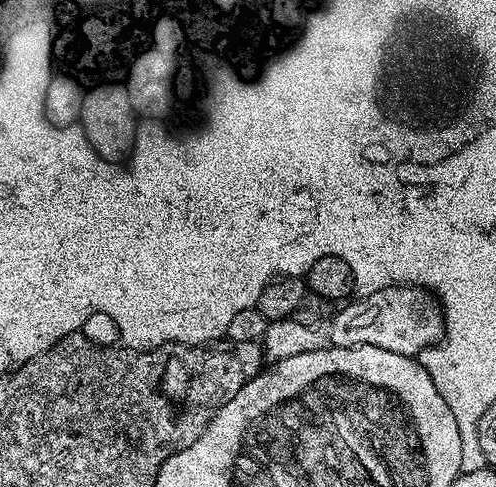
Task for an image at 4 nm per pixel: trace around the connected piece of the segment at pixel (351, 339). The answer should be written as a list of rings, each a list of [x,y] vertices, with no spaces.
[[[391,285],[376,293],[368,293],[364,301],[352,300],[334,314],[329,322],[329,341],[336,349],[352,349],[355,345],[381,347],[397,355],[415,357],[440,340],[445,329],[441,306],[428,290],[414,285]]]

